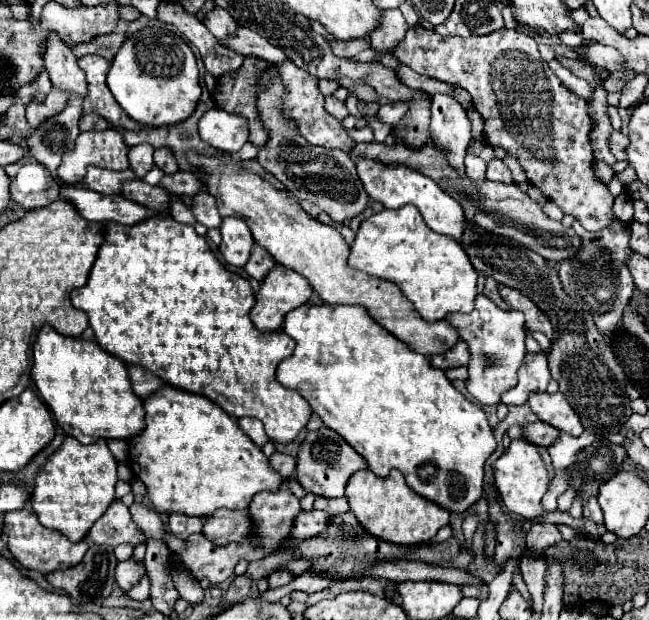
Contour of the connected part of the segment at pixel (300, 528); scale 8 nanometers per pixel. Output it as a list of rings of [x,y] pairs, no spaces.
[[[321,510],[301,512],[295,520],[295,526],[293,526],[293,538],[295,540],[315,538],[317,534],[325,532],[327,526],[329,526],[329,514],[325,514]]]

